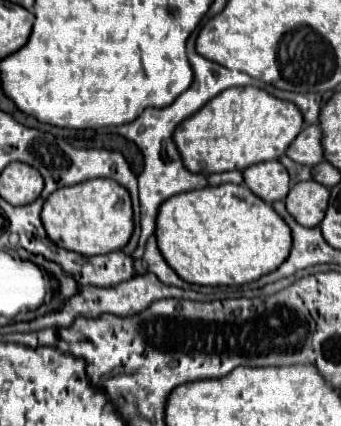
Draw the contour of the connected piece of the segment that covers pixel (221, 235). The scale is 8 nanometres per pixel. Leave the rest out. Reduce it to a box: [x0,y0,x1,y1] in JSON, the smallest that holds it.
[157,184,289,286]

